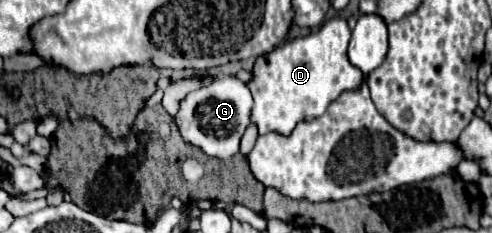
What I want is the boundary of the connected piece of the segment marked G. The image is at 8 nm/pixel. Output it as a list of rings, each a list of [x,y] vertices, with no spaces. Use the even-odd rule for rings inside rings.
[[[222,76],[214,84],[194,90],[182,100],[176,124],[180,126],[180,134],[186,142],[202,148],[208,156],[226,160],[238,152],[240,138],[250,124],[248,114],[252,104],[252,94],[244,82],[240,82],[234,76]]]

